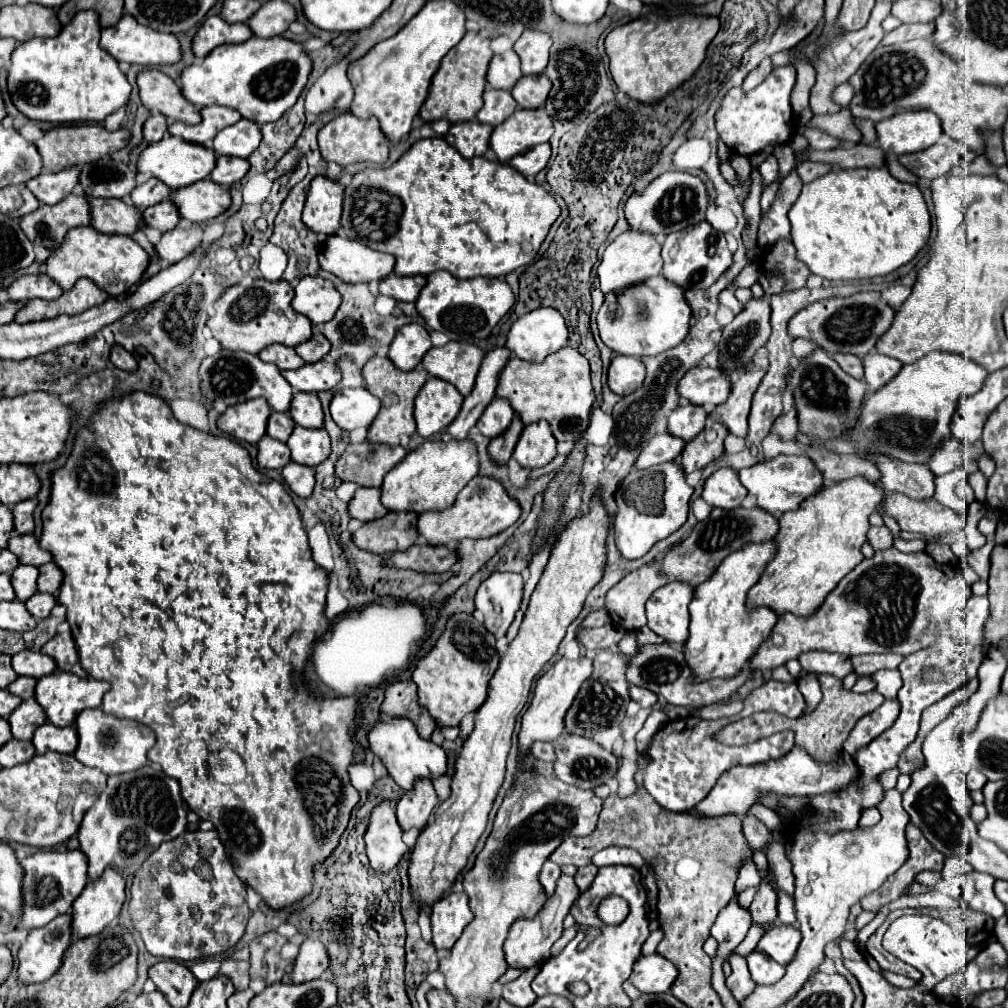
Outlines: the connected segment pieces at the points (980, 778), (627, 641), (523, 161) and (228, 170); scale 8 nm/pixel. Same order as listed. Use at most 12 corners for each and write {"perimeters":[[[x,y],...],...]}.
{"perimeters":[[[970,770],[968,788],[980,790],[988,778],[980,770]],[[626,632],[618,642],[618,650],[632,656],[638,650],[636,634]],[[550,144],[512,158],[522,176],[536,176],[550,160]],[[218,156],[210,180],[230,188],[244,178],[244,158]]]}

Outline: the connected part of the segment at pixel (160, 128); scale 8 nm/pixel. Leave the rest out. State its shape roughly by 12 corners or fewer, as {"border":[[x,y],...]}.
{"border":[[150,114],[142,128],[148,144],[164,138],[168,118]]}

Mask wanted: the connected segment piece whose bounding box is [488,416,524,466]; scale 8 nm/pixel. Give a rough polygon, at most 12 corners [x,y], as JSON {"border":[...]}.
{"border":[[514,416],[512,426],[500,438],[490,440],[488,456],[504,466],[518,442],[522,420]]}

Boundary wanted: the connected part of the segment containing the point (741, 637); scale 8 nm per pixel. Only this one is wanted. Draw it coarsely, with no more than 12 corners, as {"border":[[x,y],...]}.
{"border":[[776,542],[696,586],[684,654],[698,680],[746,668],[778,614],[746,594]]}

